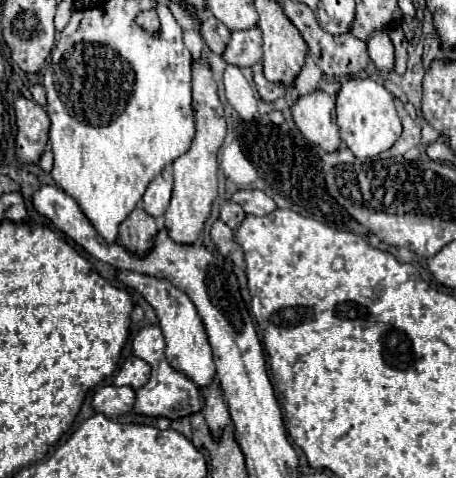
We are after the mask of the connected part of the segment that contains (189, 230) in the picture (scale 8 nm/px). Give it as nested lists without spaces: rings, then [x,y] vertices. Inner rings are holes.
[[[193,61],[193,111],[195,111],[195,139],[185,155],[173,161],[173,197],[165,211],[165,229],[179,245],[193,245],[209,219],[211,205],[217,199],[217,153],[225,139],[225,117],[217,97],[217,85],[205,61]]]

